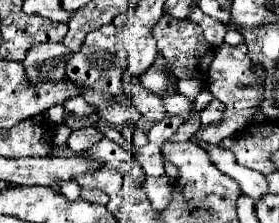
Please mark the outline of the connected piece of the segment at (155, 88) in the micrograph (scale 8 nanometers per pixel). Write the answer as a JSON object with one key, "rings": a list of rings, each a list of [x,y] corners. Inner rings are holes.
{"rings":[[[149,68],[149,70],[141,76],[141,82],[143,82],[145,88],[149,88],[149,90],[155,92],[155,94],[167,92],[165,74],[163,74],[163,70],[159,70],[159,68]]]}

